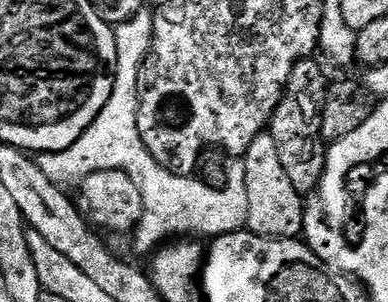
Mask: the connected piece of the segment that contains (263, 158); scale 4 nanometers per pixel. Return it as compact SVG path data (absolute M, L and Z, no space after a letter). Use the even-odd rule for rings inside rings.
M262 133L251 141L243 156L245 184L247 185L248 230L256 235L269 235L273 239L291 239L302 234L305 226L305 203L302 192L291 185L291 177L279 161L279 149L275 149L273 136Z

